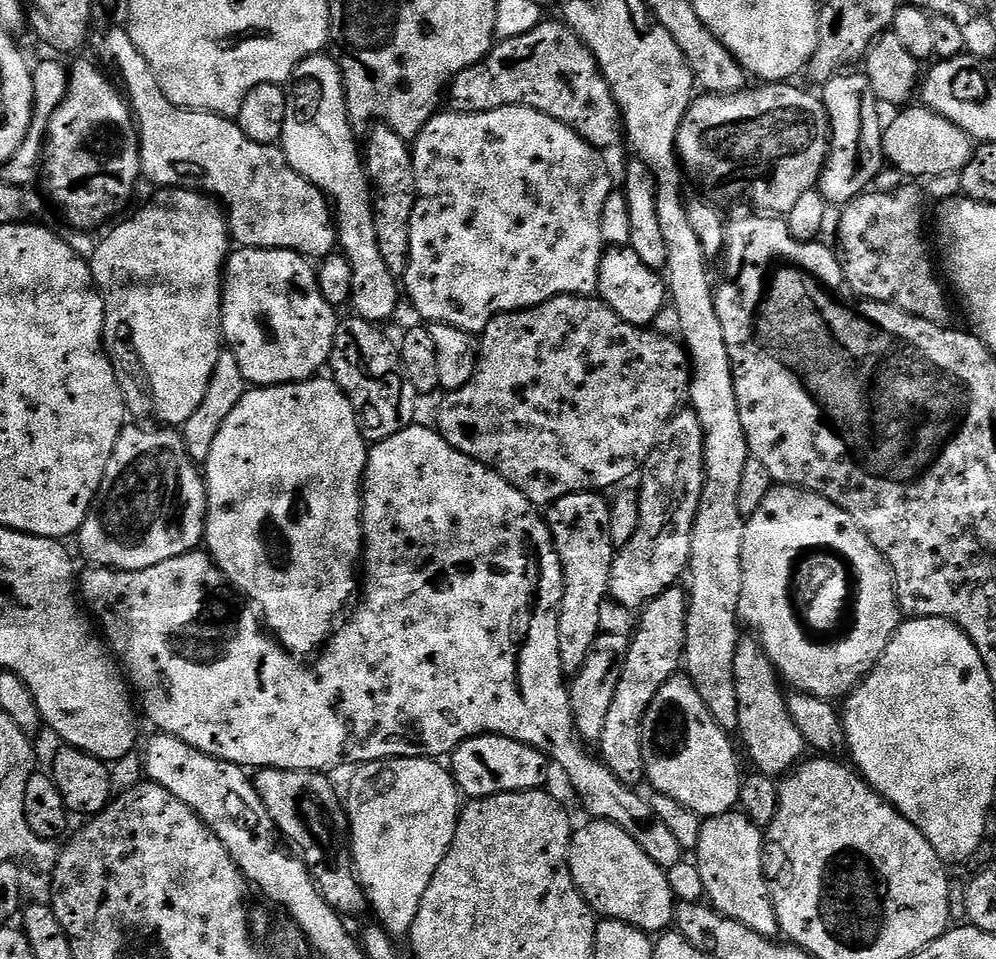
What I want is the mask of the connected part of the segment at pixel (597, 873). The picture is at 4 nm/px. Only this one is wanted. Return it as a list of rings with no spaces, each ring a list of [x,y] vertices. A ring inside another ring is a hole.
[[[595,818],[587,822],[582,828],[575,829],[568,850],[568,868],[584,900],[597,915],[605,919],[626,922],[649,934],[660,934],[669,929],[675,921],[677,901],[670,890],[667,871],[658,867],[621,827]]]

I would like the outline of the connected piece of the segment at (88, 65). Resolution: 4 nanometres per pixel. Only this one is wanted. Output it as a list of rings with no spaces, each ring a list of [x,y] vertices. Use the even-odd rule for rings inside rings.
[[[80,60],[76,65],[71,65],[68,73],[68,96],[46,120],[48,140],[46,136],[46,143],[42,148],[43,191],[51,203],[53,200],[58,207],[64,208],[63,219],[69,225],[89,233],[94,228],[102,227],[107,220],[115,221],[121,215],[119,212],[131,202],[132,195],[136,192],[136,183],[142,180],[140,133],[136,117],[132,114],[128,97],[113,77],[112,80],[92,60]]]

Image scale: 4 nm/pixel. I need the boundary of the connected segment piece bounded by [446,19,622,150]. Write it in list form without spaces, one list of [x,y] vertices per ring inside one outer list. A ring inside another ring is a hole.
[[[545,19],[534,30],[518,38],[500,40],[480,63],[462,70],[446,89],[446,100],[453,112],[489,112],[502,106],[521,104],[538,110],[568,128],[574,129],[593,148],[605,150],[622,140],[622,117],[616,99],[608,88],[606,78],[600,72],[594,54],[580,40],[580,35],[563,22]]]

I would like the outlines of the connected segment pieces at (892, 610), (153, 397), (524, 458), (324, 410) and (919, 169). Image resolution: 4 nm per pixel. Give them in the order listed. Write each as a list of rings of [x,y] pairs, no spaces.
[[[787,486],[773,487],[768,497],[758,506],[752,516],[747,517],[742,538],[742,594],[740,595],[740,618],[745,625],[753,628],[755,639],[760,641],[764,652],[776,668],[777,673],[785,681],[793,684],[797,693],[817,696],[818,699],[831,702],[847,697],[848,693],[864,679],[872,670],[873,664],[886,650],[890,638],[899,630],[902,623],[902,613],[896,606],[896,583],[892,581],[892,568],[882,558],[882,554],[862,534],[862,530],[834,502],[822,498],[813,492],[805,492],[803,488],[789,488]]]
[[[160,188],[157,196],[145,208],[140,208],[129,220],[121,219],[116,229],[103,241],[97,243],[94,256],[90,261],[92,278],[104,297],[104,350],[112,360],[116,377],[124,391],[124,403],[127,411],[136,416],[144,416],[151,410],[164,426],[182,426],[202,398],[206,398],[206,386],[210,386],[210,374],[214,374],[214,366],[218,366],[218,358],[222,351],[222,298],[224,297],[224,265],[230,255],[230,233],[227,215],[217,201],[203,192],[191,192],[188,188]]]
[[[555,296],[533,308],[523,308],[517,312],[507,312],[496,316],[482,333],[478,340],[480,357],[474,378],[462,386],[462,390],[447,393],[436,412],[435,427],[454,450],[466,454],[471,460],[485,464],[496,472],[510,486],[517,488],[533,506],[547,506],[555,500],[566,498],[579,492],[603,493],[604,488],[615,489],[637,475],[643,468],[646,458],[656,449],[658,438],[668,421],[676,415],[685,403],[688,395],[688,381],[692,378],[692,370],[688,362],[688,353],[682,347],[679,339],[671,336],[661,336],[655,330],[645,330],[643,327],[626,322],[609,304],[592,296]]]
[[[331,378],[320,379],[299,380],[297,384],[249,387],[242,398],[242,402],[238,402],[238,406],[234,406],[230,418],[226,418],[226,422],[222,422],[222,430],[218,430],[218,438],[214,438],[214,447],[210,449],[208,463],[202,468],[208,486],[208,513],[204,527],[203,547],[212,557],[212,561],[220,567],[225,581],[237,593],[243,594],[245,592],[253,600],[251,603],[262,613],[263,627],[286,651],[297,658],[311,657],[317,650],[323,649],[328,637],[334,631],[334,625],[337,623],[336,615],[347,606],[348,599],[355,592],[357,595],[358,573],[362,568],[364,554],[362,485],[364,471],[368,465],[369,445],[360,432],[356,411],[352,403],[346,398],[346,394],[337,386],[335,380]]]
[[[904,106],[892,121],[887,121],[884,129],[884,158],[891,167],[897,168],[905,178],[916,178],[912,176],[952,176],[963,172],[964,168],[971,162],[974,155],[974,141],[954,122],[942,118],[934,110],[923,106]]]

